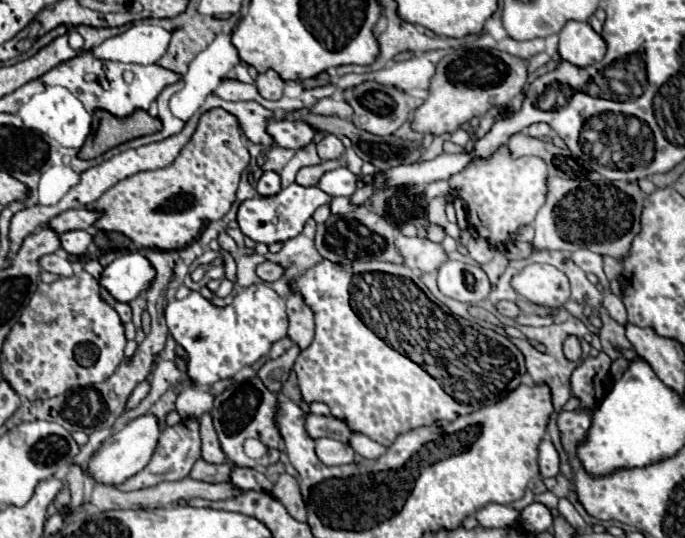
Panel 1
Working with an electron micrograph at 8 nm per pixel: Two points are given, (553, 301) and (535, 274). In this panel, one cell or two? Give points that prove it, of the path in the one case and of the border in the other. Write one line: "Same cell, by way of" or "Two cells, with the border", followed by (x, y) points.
Same cell, by way of (549, 286)

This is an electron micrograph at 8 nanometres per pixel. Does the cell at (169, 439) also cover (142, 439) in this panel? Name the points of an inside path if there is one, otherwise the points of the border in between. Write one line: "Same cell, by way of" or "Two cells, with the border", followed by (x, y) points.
Two cells, with the border (118, 486), (123, 485), (124, 481), (133, 477), (148, 465), (156, 450), (160, 430)

